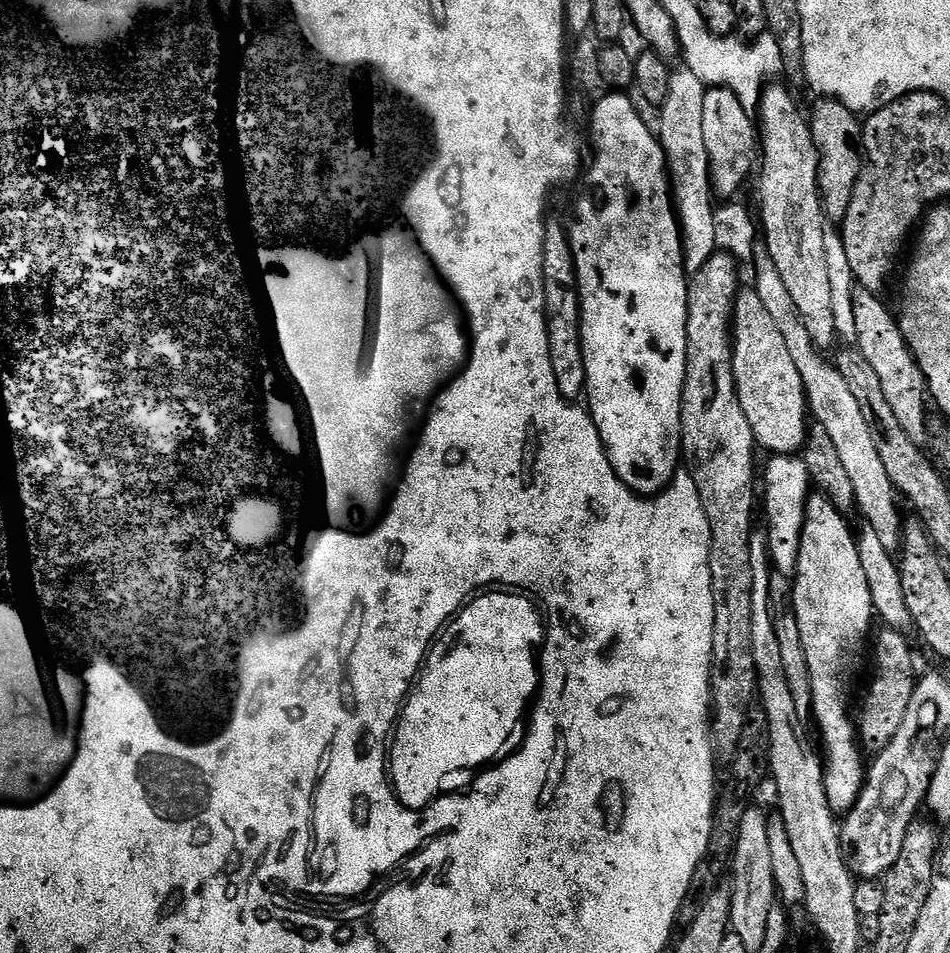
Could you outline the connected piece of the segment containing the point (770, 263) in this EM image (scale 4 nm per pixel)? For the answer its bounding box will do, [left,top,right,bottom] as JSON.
[754,246,902,550]

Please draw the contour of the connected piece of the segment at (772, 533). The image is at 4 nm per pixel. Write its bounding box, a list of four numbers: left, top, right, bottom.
[762,454,810,578]

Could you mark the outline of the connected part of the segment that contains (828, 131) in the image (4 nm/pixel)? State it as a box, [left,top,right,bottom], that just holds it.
[810,98,864,225]

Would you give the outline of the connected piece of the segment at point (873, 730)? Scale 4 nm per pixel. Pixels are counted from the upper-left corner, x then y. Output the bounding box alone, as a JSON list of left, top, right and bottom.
[855,630,918,754]

